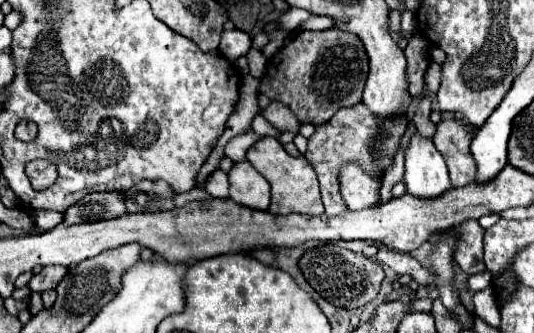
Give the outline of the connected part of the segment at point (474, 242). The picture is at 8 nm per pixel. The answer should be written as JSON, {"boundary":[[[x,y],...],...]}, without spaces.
{"boundary":[[[470,219],[470,221],[464,221],[456,227],[450,227],[450,229],[456,229],[456,233],[460,233],[460,241],[456,243],[456,263],[468,273],[468,275],[474,275],[474,273],[482,273],[486,269],[484,261],[482,261],[482,237],[484,237],[484,229],[480,227],[480,223],[476,219]]]}

